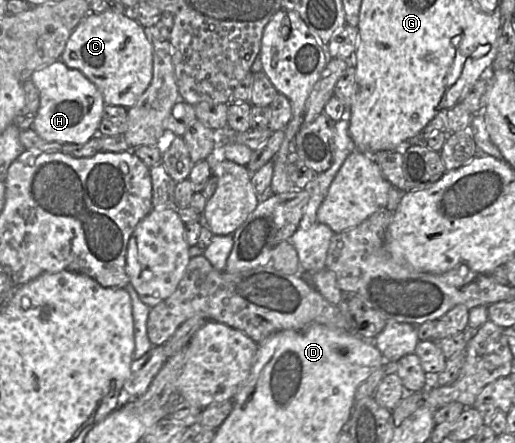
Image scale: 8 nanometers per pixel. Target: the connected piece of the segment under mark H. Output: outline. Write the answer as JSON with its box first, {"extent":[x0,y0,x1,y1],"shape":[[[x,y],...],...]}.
{"extent":[30,59,105,144],"shape":[[[60,59],[36,70],[30,80],[39,91],[40,107],[32,129],[49,142],[85,144],[99,134],[105,108],[103,95],[81,71],[71,69]]]}

